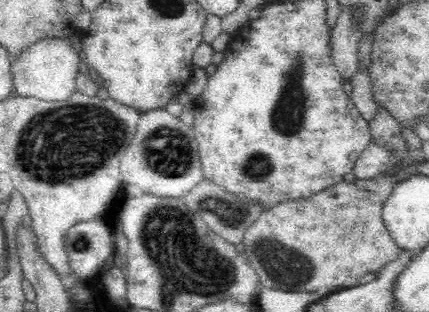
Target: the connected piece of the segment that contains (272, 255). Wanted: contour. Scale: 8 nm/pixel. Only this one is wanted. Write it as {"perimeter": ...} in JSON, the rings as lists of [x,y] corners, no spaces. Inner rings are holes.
{"perimeter":[[[406,170],[388,175],[388,177],[374,177],[371,184],[368,181],[368,186],[364,190],[354,191],[352,184],[343,181],[310,197],[288,200],[262,211],[245,233],[243,241],[245,252],[242,253],[256,270],[258,285],[266,287],[279,285],[282,289],[301,289],[302,291],[316,291],[320,287],[326,287],[324,291],[330,291],[330,287],[338,287],[338,285],[348,287],[344,285],[348,275],[358,278],[396,259],[399,247],[388,233],[380,211],[384,199],[388,197],[395,183],[404,179],[403,175],[410,172]]]}

